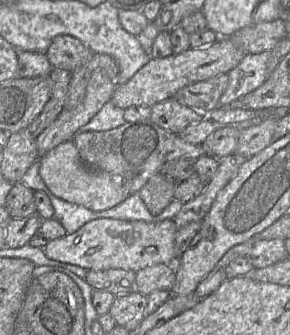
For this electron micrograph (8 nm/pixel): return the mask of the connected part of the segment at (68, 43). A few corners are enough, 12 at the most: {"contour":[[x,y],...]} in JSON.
{"contour":[[58,35],[45,55],[72,73],[94,53],[76,37]]}

